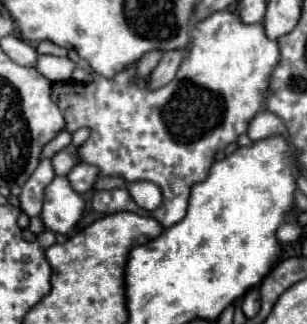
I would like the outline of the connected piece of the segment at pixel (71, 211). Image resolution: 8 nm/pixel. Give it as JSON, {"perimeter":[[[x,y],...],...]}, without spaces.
{"perimeter":[[[54,176],[54,180],[44,190],[42,222],[48,230],[68,234],[80,220],[84,210],[84,200],[76,194],[64,176]]]}

